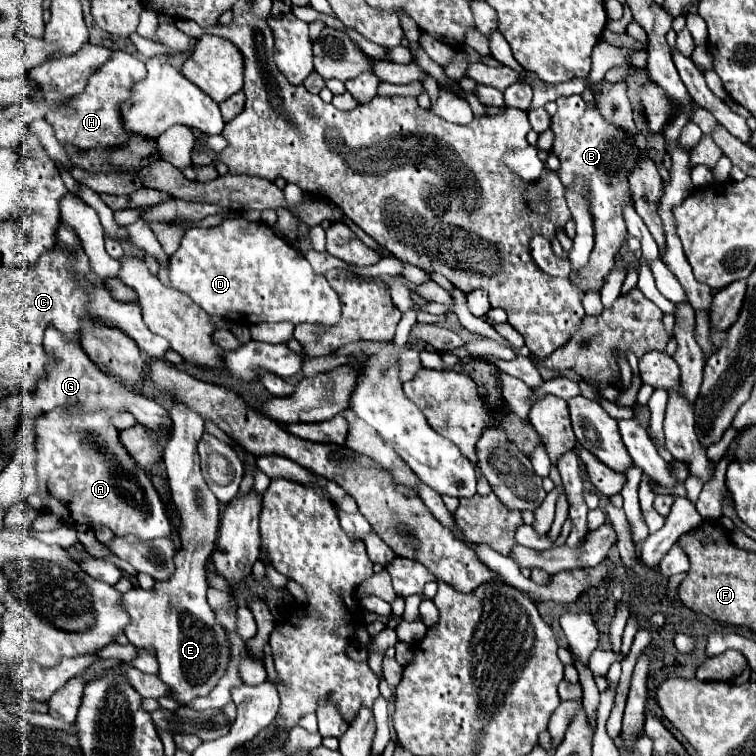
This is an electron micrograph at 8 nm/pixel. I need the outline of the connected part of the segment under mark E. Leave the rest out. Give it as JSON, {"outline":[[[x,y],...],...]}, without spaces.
{"outline":[[[177,399],[169,407],[169,417],[173,421],[173,435],[165,447],[163,463],[167,467],[171,499],[181,519],[178,528],[181,549],[174,557],[177,569],[169,581],[157,581],[151,591],[135,587],[121,597],[131,617],[131,623],[125,627],[129,643],[135,647],[153,647],[159,661],[159,677],[171,687],[171,697],[189,703],[199,695],[207,695],[223,677],[229,667],[229,637],[225,637],[225,629],[217,625],[215,613],[205,597],[205,565],[217,541],[219,501],[209,491],[199,467],[197,443],[203,435],[203,417]]]}

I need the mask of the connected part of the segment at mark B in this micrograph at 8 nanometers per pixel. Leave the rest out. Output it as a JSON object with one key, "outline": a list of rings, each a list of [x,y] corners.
{"outline":[[[571,95],[571,97],[559,97],[557,101],[557,113],[553,115],[551,121],[551,131],[555,133],[553,141],[553,153],[561,161],[559,179],[563,185],[571,185],[577,177],[581,177],[589,185],[591,193],[591,215],[595,223],[595,247],[589,257],[589,265],[577,273],[577,277],[569,277],[583,293],[587,289],[601,291],[605,277],[611,273],[615,265],[615,253],[619,251],[621,243],[627,239],[627,227],[623,221],[623,207],[633,203],[631,201],[631,191],[629,191],[629,171],[637,165],[641,157],[647,157],[645,151],[645,137],[637,133],[631,137],[623,129],[607,123],[595,103],[585,103],[581,95]]]}

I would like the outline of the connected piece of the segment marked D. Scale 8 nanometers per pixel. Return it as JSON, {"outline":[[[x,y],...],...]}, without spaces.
{"outline":[[[237,217],[237,219],[227,219],[217,227],[189,229],[181,239],[179,249],[171,255],[169,277],[171,277],[171,285],[177,291],[187,293],[209,315],[227,317],[231,323],[257,325],[257,323],[291,321],[293,325],[317,323],[329,327],[341,319],[339,297],[329,287],[325,275],[315,275],[309,261],[297,255],[297,251],[289,243],[279,239],[275,231],[267,227],[263,221],[251,223],[243,217]]]}

